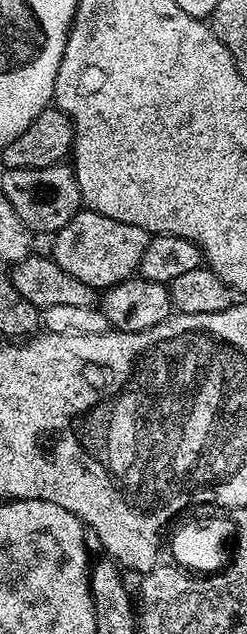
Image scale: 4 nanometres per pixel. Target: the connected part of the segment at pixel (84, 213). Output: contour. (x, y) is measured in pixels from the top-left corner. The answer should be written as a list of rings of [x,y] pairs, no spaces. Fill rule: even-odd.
[[[83,208],[53,237],[54,262],[60,264],[68,276],[76,276],[76,280],[84,280],[84,284],[95,288],[105,288],[138,274],[140,256],[144,256],[144,248],[148,248],[152,236],[136,224],[124,224],[97,214],[95,210]]]

